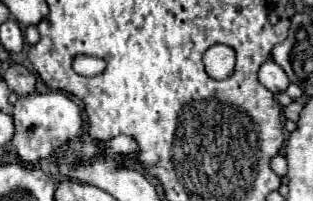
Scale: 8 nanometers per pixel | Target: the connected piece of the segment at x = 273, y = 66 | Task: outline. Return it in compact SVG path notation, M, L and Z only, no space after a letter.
M266 62L258 72L258 80L260 80L260 84L264 84L274 94L284 92L290 84L290 78L286 76L286 72L276 62Z

